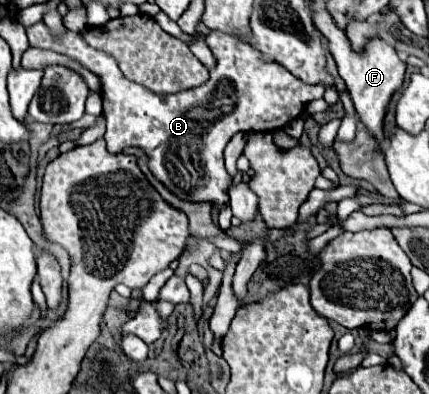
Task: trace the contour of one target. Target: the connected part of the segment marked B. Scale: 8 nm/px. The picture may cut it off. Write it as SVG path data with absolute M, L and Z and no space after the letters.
M38 22L26 32L30 46L66 54L102 78L104 118L108 122L104 138L110 154L120 154L126 148L142 148L148 156L150 172L172 194L188 202L210 202L218 212L228 204L228 186L232 182L232 176L224 168L224 148L230 138L236 132L280 130L292 118L300 116L308 102L324 96L322 86L298 82L282 66L262 62L240 38L218 30L206 36L206 44L216 58L216 66L208 70L206 84L178 94L156 94L130 82L110 54L88 46L82 36L70 30L64 36L52 36Z

